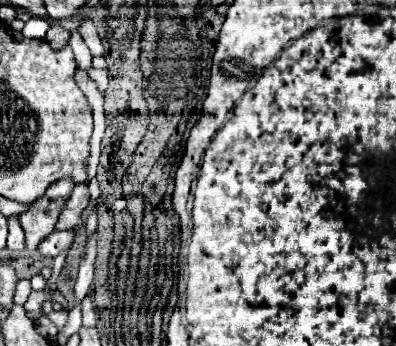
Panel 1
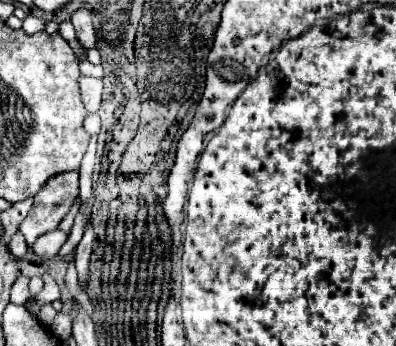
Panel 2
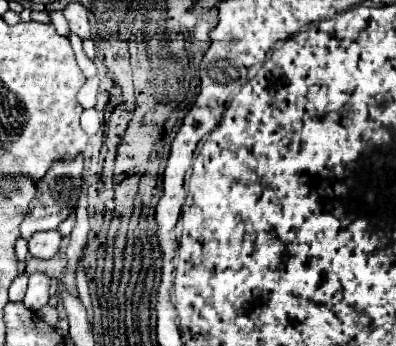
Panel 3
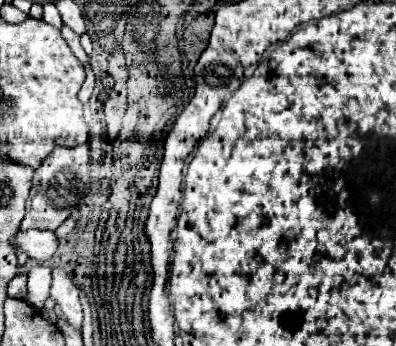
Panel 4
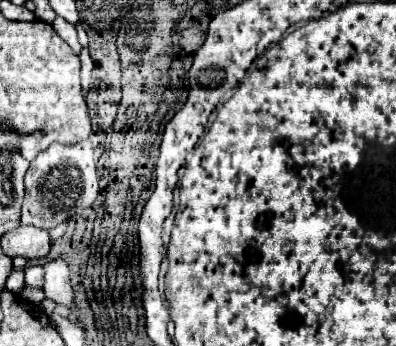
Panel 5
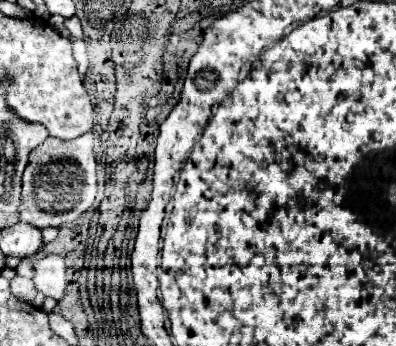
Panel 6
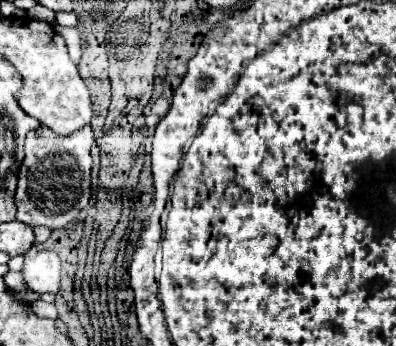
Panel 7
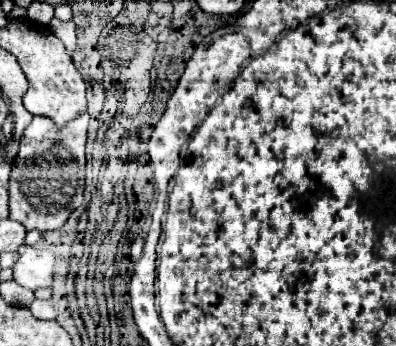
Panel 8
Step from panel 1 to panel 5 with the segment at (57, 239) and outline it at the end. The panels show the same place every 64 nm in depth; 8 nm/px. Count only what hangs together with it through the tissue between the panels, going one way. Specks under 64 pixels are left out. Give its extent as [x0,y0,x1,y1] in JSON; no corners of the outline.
[2,226,52,260]

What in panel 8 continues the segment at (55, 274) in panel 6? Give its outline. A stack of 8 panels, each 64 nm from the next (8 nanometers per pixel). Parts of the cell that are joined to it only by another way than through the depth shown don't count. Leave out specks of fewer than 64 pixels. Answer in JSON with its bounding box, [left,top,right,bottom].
[14,246,56,292]

